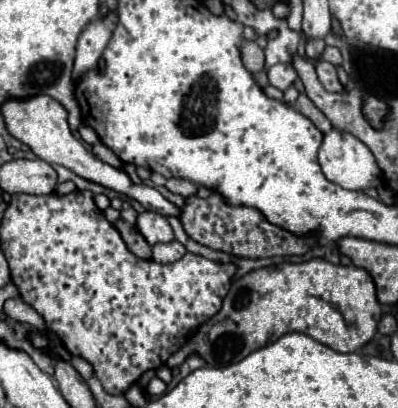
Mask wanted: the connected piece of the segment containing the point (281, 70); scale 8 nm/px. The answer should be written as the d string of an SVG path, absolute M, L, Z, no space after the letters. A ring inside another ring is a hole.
M275 64L267 70L267 78L269 78L269 84L279 88L279 90L287 90L295 78L297 78L297 72L293 70L291 64Z

